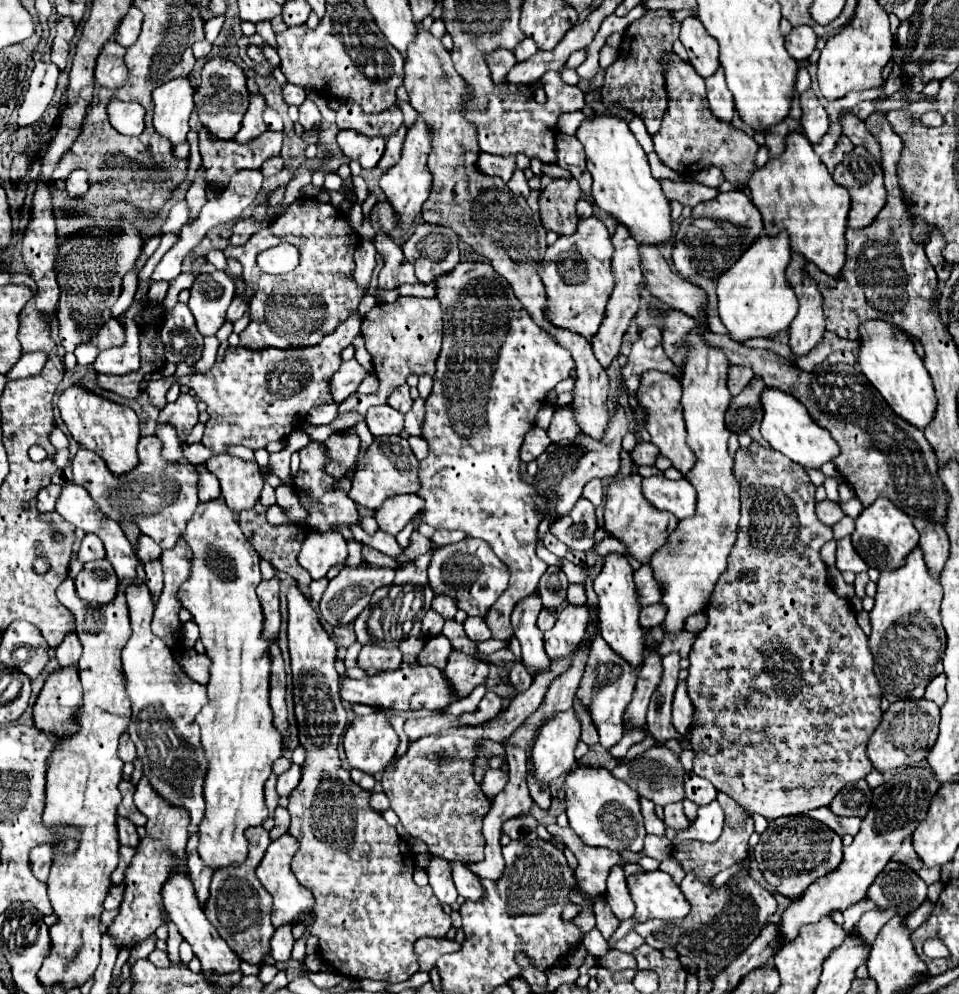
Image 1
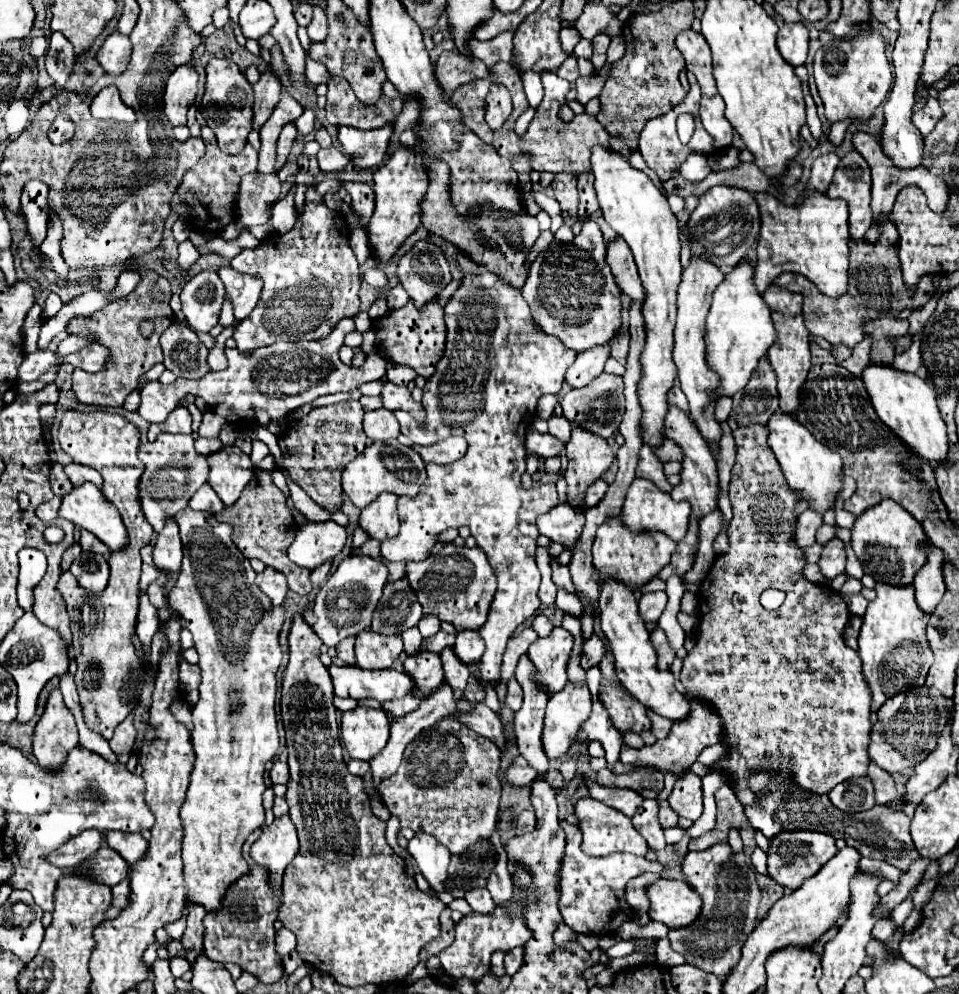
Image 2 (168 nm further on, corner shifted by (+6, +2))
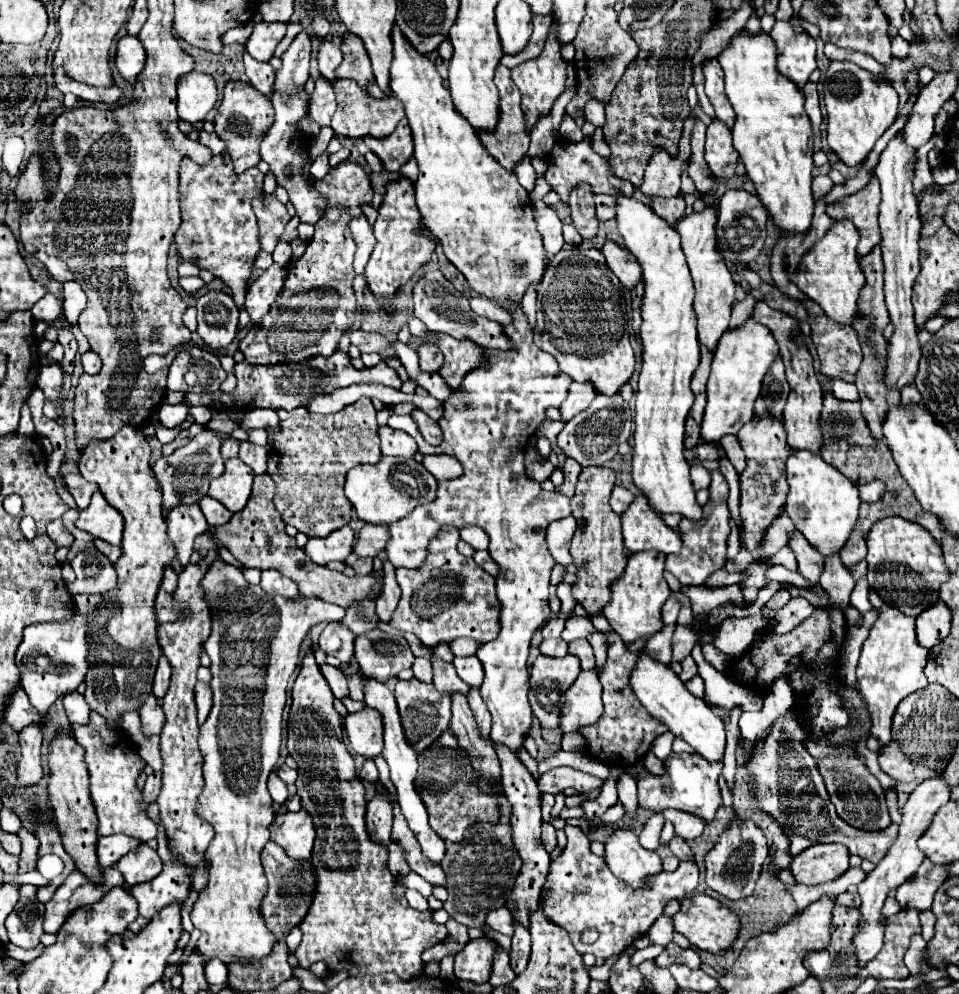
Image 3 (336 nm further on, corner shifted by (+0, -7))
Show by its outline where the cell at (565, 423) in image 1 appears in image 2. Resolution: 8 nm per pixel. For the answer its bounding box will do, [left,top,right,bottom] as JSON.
[525,430,565,458]

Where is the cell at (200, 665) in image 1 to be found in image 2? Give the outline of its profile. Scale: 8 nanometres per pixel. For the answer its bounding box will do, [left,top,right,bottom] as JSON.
[179,660,201,704]

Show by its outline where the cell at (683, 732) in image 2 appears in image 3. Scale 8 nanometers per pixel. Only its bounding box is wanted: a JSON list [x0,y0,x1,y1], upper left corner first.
[625,753,723,823]

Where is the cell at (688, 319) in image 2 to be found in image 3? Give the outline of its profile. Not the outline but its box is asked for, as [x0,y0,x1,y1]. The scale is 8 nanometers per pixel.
[677,209,735,351]

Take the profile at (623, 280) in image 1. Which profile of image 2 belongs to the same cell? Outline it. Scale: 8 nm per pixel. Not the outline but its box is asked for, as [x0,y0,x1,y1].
[565,350,609,388]

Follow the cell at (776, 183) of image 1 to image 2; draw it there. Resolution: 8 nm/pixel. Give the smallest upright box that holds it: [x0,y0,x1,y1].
[753,192,849,298]

